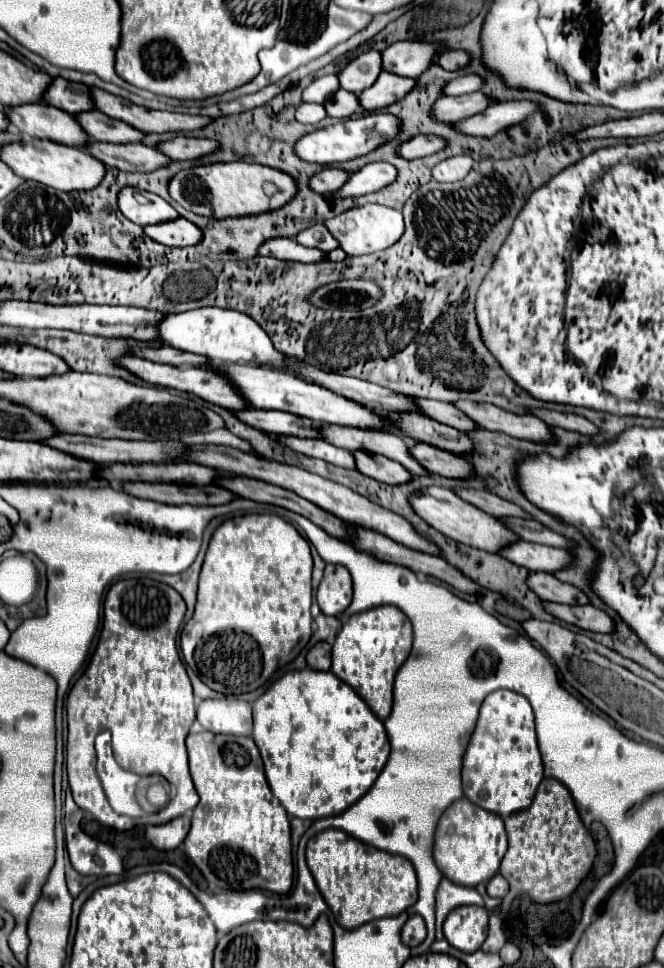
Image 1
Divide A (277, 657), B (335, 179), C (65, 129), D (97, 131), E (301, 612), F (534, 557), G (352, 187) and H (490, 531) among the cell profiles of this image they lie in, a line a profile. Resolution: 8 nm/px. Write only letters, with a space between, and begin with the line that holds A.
A E
B
C
D
F
G
H

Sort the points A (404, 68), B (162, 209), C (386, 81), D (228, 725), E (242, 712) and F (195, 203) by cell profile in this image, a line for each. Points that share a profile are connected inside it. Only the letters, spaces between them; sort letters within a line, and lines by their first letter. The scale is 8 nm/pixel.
A
B
C
D E
F

